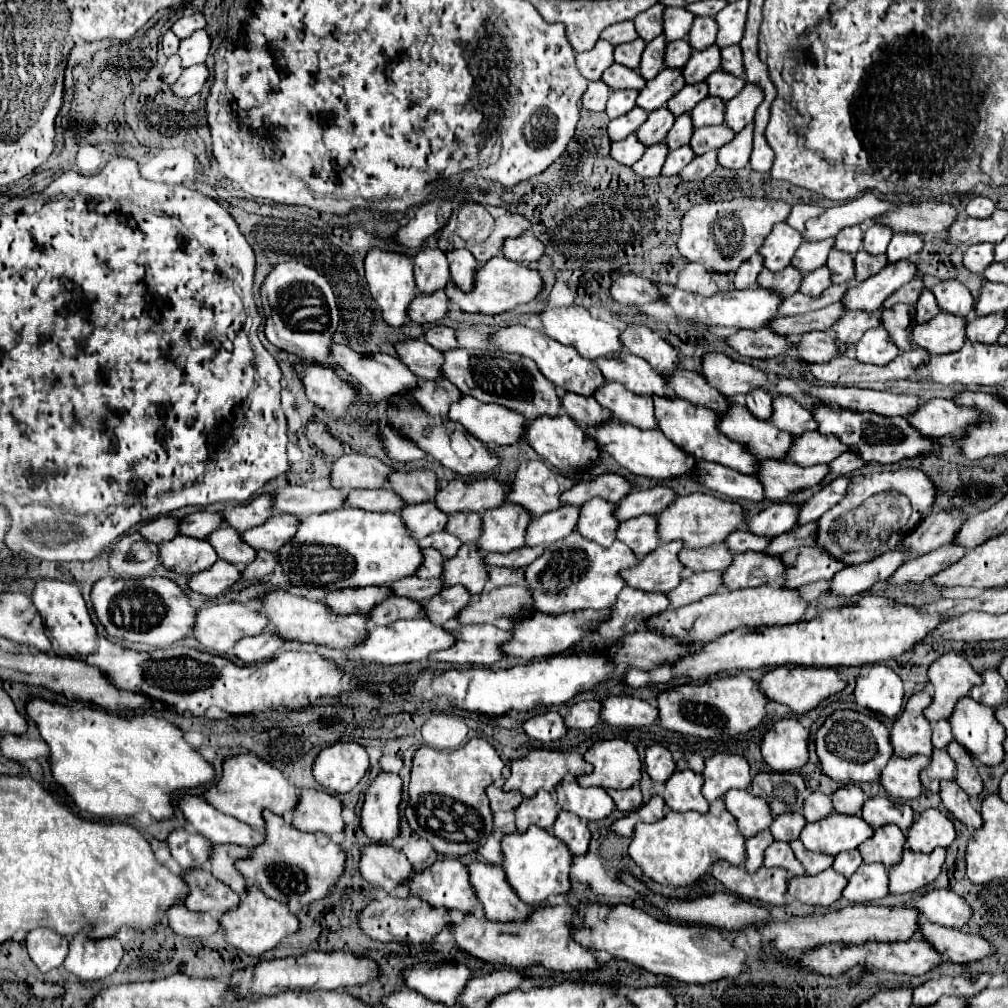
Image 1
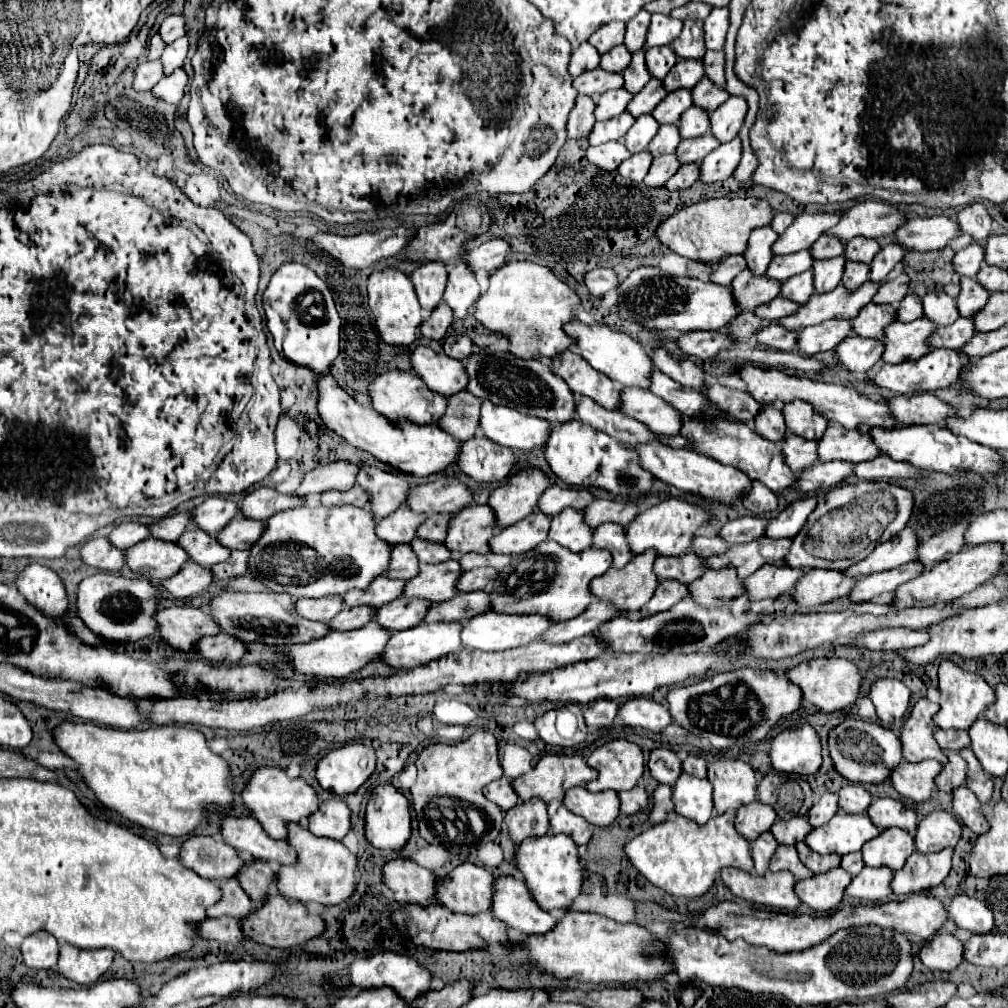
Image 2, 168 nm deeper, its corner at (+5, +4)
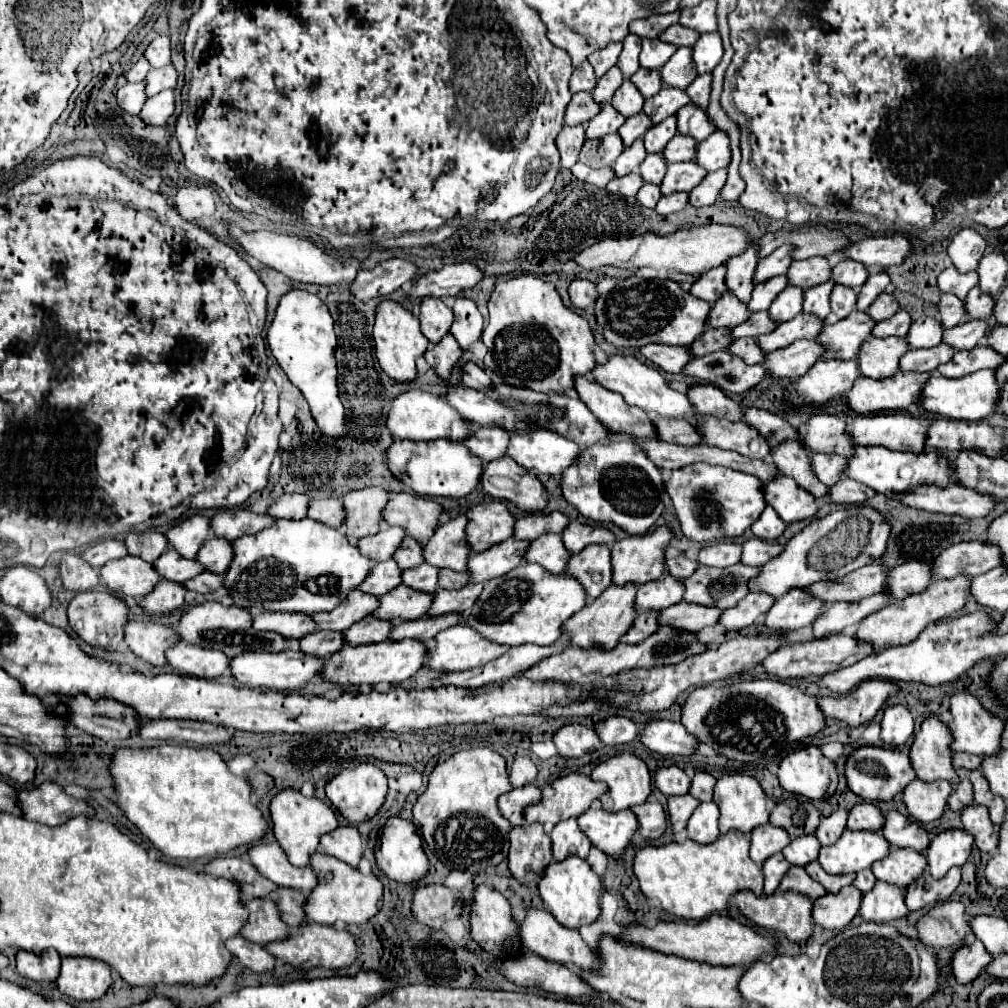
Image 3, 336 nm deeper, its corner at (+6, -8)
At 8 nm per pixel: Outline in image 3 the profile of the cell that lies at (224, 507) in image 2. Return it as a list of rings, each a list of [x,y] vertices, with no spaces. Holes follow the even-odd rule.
[[[193,515],[189,519],[185,519],[183,523],[167,529],[163,533],[169,541],[169,545],[185,559],[195,559],[195,553],[199,551],[199,545],[203,545],[203,541],[207,537],[211,537],[211,525],[209,525],[209,517],[203,515]]]

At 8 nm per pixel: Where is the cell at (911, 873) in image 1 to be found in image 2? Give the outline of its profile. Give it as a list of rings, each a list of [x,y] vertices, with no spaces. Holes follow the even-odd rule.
[[[942,849],[940,853],[912,853],[906,865],[894,871],[892,877],[892,891],[896,895],[910,895],[932,889],[944,881],[950,871],[950,857],[952,849]]]

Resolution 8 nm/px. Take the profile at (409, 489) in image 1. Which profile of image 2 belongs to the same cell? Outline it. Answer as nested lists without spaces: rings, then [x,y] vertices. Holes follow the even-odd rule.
[[[362,467],[356,479],[358,485],[370,493],[372,513],[376,513],[378,519],[406,505],[408,483],[404,475],[396,475],[396,471],[384,471],[378,467]]]

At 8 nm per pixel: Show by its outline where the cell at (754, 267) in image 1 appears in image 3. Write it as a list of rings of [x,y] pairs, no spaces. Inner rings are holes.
[[[719,265],[719,267],[713,267],[709,271],[705,271],[703,275],[699,275],[699,279],[691,285],[689,293],[697,299],[703,299],[707,303],[715,303],[725,291],[727,287],[723,287],[723,277],[725,277],[727,269],[725,265]]]

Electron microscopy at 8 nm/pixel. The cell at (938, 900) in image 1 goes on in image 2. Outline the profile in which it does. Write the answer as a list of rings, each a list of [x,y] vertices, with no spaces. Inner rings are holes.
[[[954,895],[944,901],[948,917],[960,927],[970,933],[988,933],[994,925],[994,917],[990,909],[976,897],[968,895]]]

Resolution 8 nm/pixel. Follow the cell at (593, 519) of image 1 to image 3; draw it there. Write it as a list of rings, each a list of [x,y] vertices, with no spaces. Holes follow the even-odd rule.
[[[543,535],[529,543],[523,559],[525,563],[539,563],[549,573],[561,573],[563,565],[567,565],[571,553],[563,549],[563,541],[559,535]]]

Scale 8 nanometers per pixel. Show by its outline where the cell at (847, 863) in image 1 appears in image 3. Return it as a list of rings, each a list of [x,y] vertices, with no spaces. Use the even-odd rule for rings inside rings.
[[[863,869],[863,873],[857,873],[857,877],[855,877],[853,885],[855,885],[859,891],[867,893],[867,891],[871,891],[871,889],[873,889],[875,881],[877,881],[877,879],[875,879],[875,875],[871,873],[871,869]]]

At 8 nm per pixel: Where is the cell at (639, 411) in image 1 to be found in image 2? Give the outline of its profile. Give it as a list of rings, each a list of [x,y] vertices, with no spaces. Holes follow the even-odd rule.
[[[624,387],[618,407],[620,413],[644,423],[658,437],[670,437],[680,431],[680,413],[648,389]]]

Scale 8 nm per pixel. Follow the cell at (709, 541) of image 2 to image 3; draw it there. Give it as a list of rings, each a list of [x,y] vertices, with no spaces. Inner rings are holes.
[[[677,555],[675,559],[667,559],[665,561],[665,569],[667,569],[667,573],[671,577],[683,579],[683,577],[689,577],[697,569],[697,561],[687,559],[685,555]]]

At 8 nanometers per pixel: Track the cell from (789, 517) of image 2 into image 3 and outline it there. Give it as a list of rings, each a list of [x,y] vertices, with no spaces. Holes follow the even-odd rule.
[[[749,539],[743,543],[743,555],[741,563],[749,567],[761,567],[769,559],[777,557],[783,551],[783,545],[771,543],[771,541],[759,541],[759,539]]]

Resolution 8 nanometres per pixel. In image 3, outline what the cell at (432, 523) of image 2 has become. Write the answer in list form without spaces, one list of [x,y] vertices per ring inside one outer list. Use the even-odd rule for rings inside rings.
[[[409,537],[403,539],[403,545],[397,547],[397,551],[393,553],[393,559],[397,561],[399,569],[405,571],[409,567],[415,567],[419,563],[423,563],[423,549],[419,543],[413,543]]]

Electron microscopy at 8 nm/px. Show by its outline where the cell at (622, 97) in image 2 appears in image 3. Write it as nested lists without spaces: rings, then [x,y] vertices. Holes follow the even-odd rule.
[[[607,103],[601,107],[599,115],[593,117],[585,125],[585,139],[601,139],[609,133],[617,133],[623,123],[625,123],[625,119],[619,117],[619,113],[615,113],[615,109],[611,109],[611,103]]]

